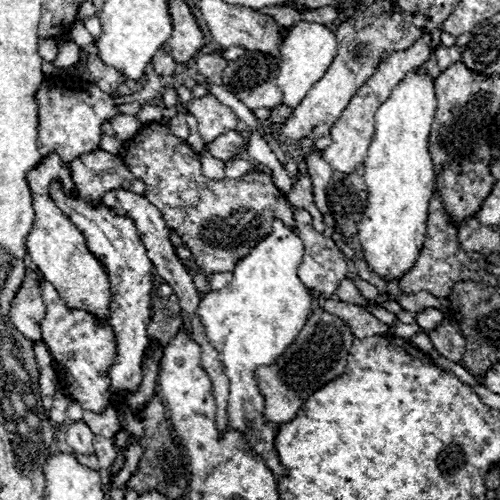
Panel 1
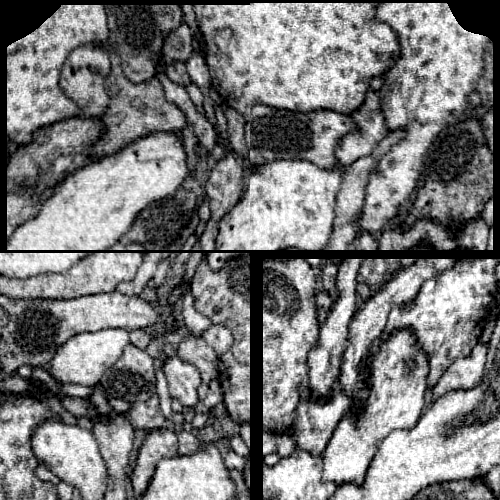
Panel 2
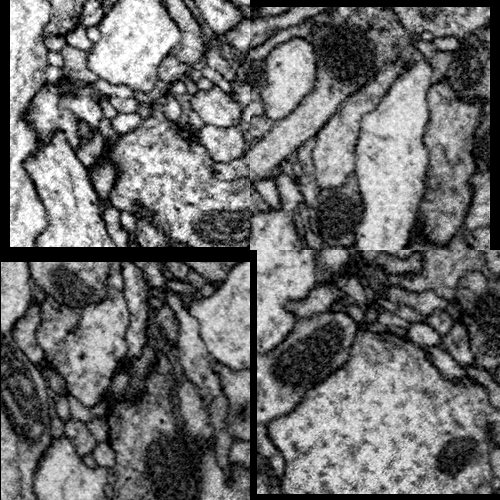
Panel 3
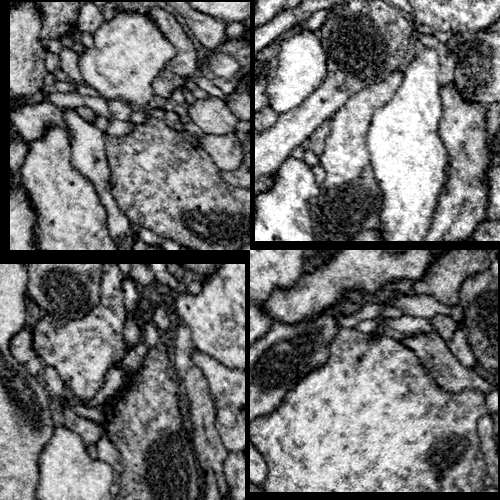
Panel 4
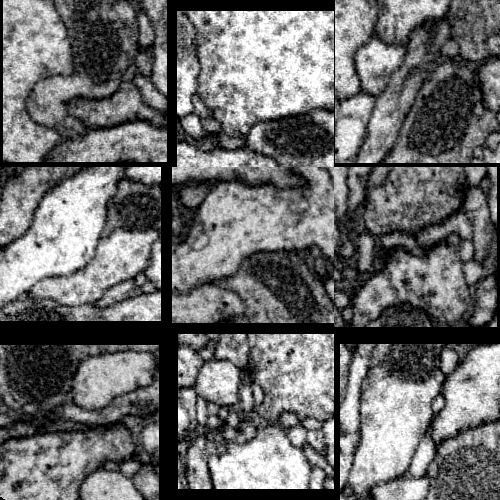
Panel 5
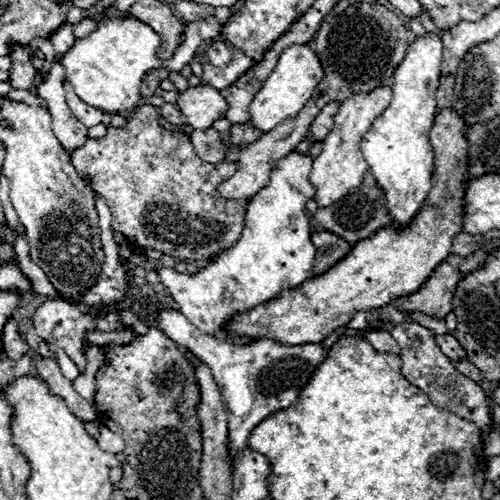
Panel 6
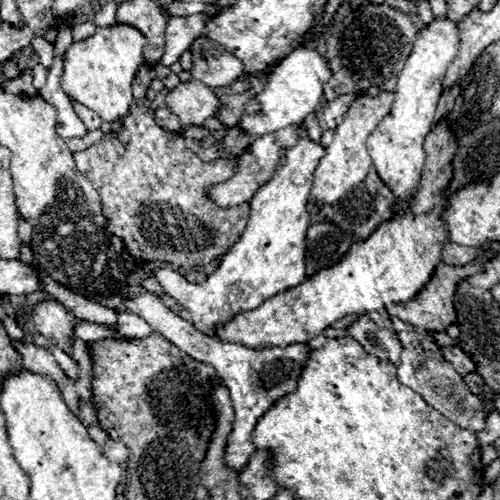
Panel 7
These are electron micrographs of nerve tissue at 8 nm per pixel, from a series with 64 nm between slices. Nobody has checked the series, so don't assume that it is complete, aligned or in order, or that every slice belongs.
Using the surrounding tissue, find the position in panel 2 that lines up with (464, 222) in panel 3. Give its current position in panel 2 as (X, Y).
(75, 116)

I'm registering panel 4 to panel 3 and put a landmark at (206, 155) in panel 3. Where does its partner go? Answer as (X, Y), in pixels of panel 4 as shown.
(208, 159)

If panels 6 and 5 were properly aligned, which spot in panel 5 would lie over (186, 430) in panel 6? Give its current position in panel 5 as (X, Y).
(407, 135)

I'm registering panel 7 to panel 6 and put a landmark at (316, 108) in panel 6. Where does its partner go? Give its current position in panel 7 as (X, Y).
(325, 105)

